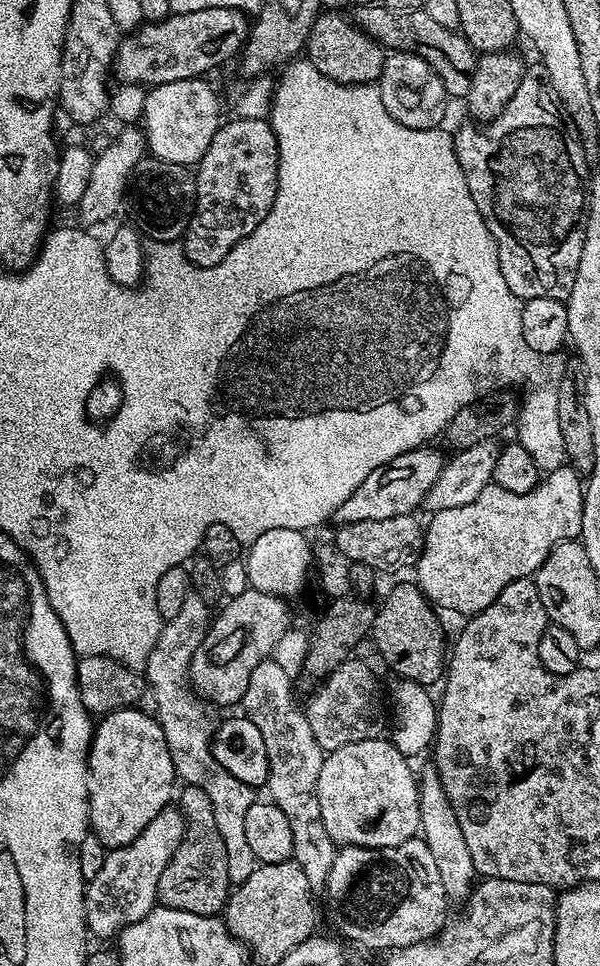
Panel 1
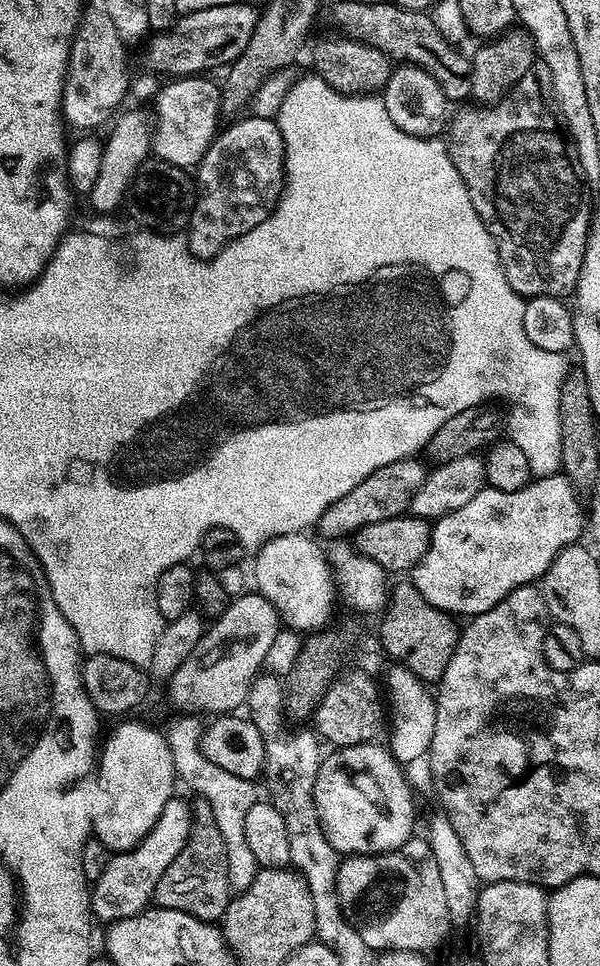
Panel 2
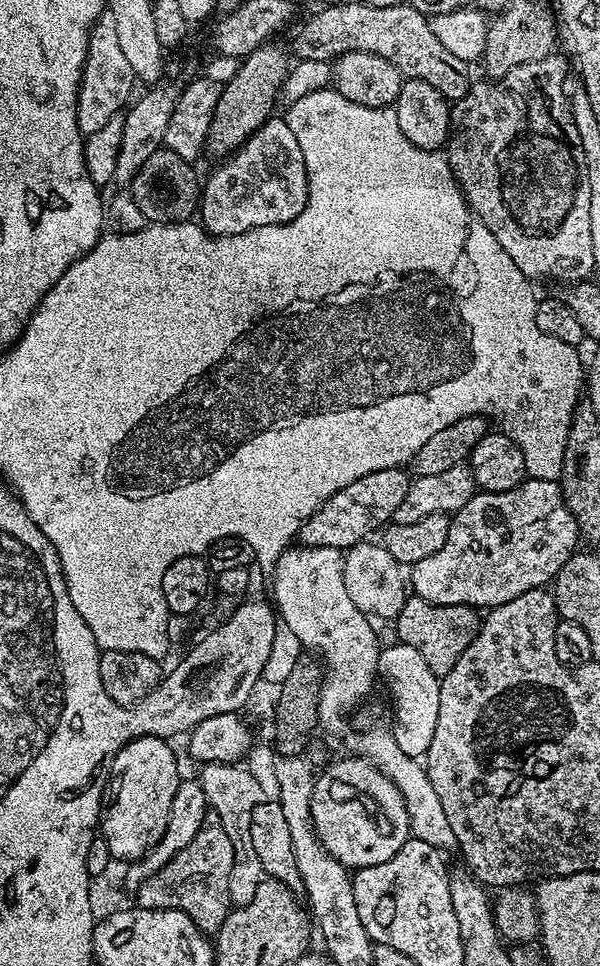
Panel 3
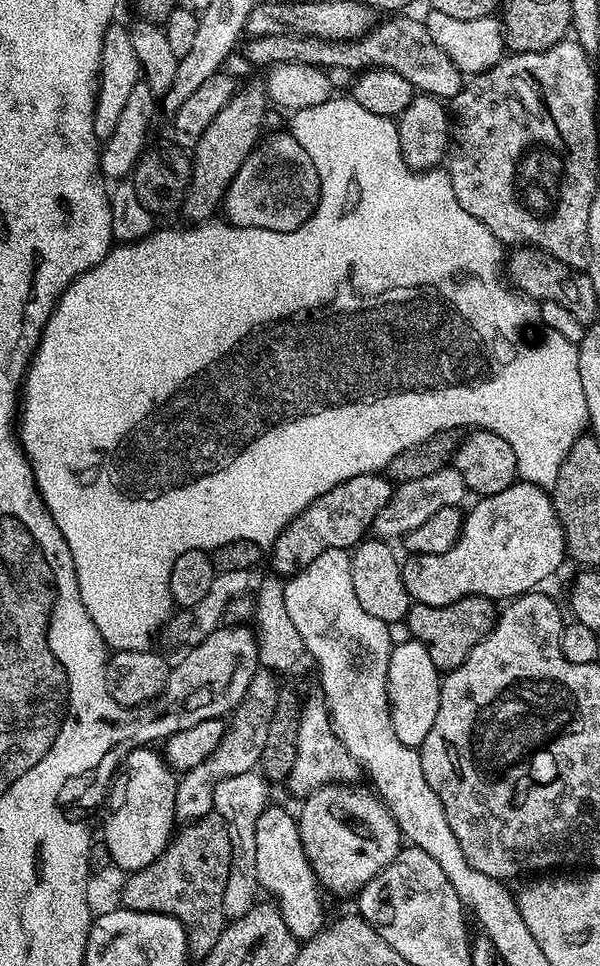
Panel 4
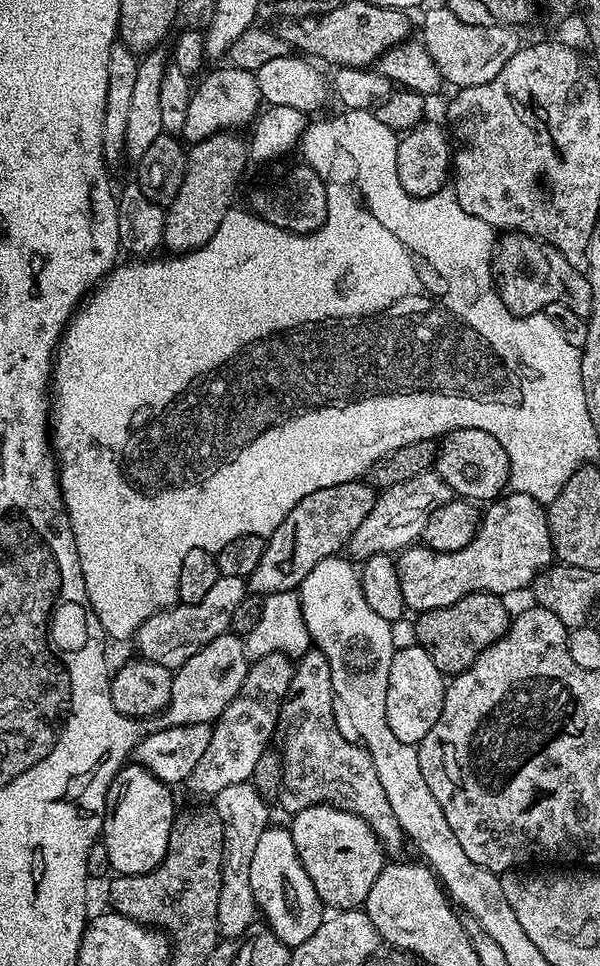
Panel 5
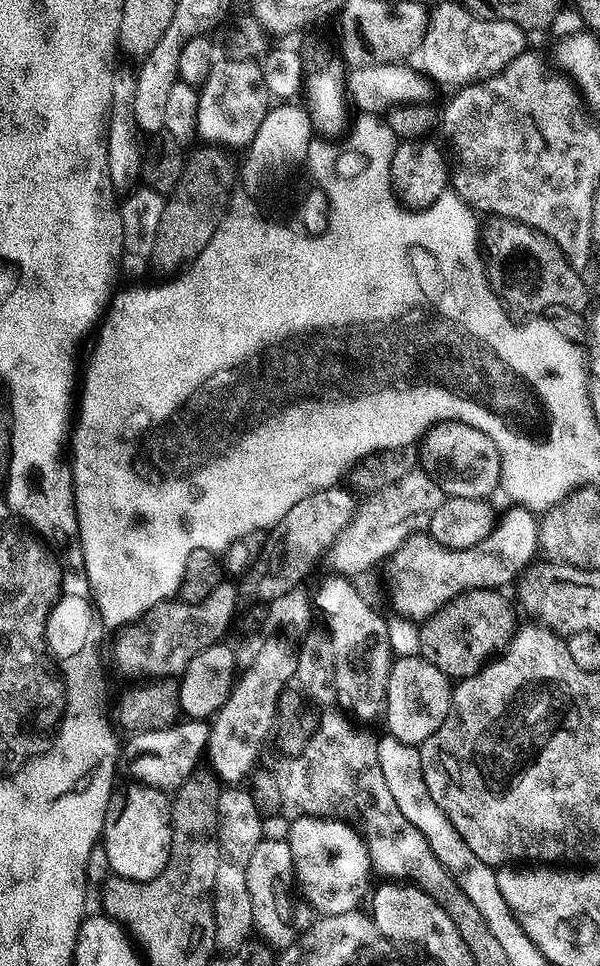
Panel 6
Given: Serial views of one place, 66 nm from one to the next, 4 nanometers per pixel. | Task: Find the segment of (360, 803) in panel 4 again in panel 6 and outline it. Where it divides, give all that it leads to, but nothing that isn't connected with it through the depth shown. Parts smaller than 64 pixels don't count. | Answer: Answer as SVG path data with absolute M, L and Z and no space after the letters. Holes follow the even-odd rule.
M300 816L287 825L286 839L290 846L292 865L296 871L294 880L298 885L298 892L308 899L310 907L320 916L333 916L357 911L360 903L365 903L369 895L368 876L372 872L372 863L368 857L368 848L364 844L364 837L350 824L343 821L333 821L317 816Z

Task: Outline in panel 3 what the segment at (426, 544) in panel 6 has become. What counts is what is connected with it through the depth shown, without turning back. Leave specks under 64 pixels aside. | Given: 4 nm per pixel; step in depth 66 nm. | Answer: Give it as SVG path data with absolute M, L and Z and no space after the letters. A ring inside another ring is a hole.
M528 478L514 490L480 490L449 519L442 550L411 565L410 588L415 595L431 604L468 604L477 610L497 608L510 602L510 598L518 598L518 594L526 594L526 590L551 585L558 570L562 570L572 553L577 551L579 544L576 543L581 543L581 540L574 514L570 514L564 505L564 495L560 493L557 481Z

